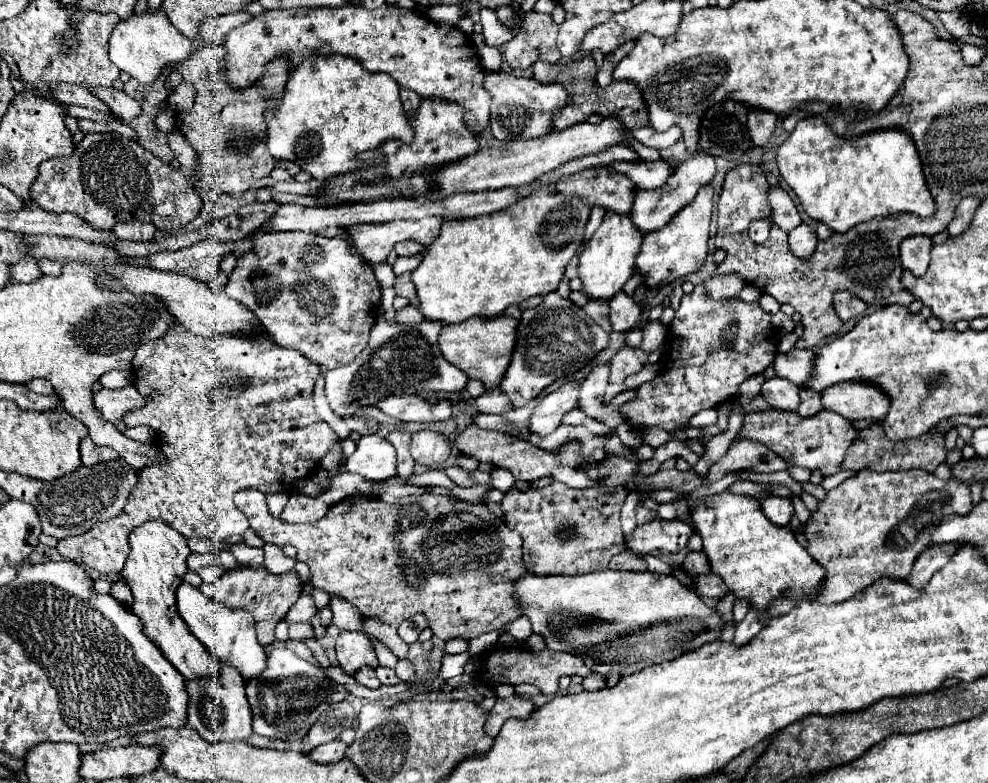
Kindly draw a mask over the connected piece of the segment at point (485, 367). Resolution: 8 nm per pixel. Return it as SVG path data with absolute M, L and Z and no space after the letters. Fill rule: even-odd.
M499 315L499 319L467 319L467 323L455 323L451 327L443 327L439 333L439 349L449 363L465 371L469 379L479 379L487 389L497 387L503 377L513 345L515 345L515 329L517 319Z

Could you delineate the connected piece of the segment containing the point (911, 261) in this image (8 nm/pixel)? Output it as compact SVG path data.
M911 235L901 243L901 265L913 275L923 275L929 265L929 251L933 247L931 237Z

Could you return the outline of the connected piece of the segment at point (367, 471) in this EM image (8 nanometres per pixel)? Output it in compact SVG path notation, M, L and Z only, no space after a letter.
M365 435L357 441L357 449L351 457L347 457L345 467L349 473L381 481L397 473L397 455L393 445L389 445L383 437Z

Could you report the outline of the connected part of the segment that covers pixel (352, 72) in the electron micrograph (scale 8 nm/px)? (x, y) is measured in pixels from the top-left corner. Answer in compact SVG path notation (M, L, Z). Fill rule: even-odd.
M309 55L291 73L281 93L281 105L277 105L267 117L267 145L275 159L287 159L297 163L303 171L317 181L325 181L331 175L343 175L355 171L361 163L355 159L359 151L375 149L385 139L399 139L411 143L413 131L407 125L407 115L399 101L399 85L391 75L363 71L363 65L347 55Z

